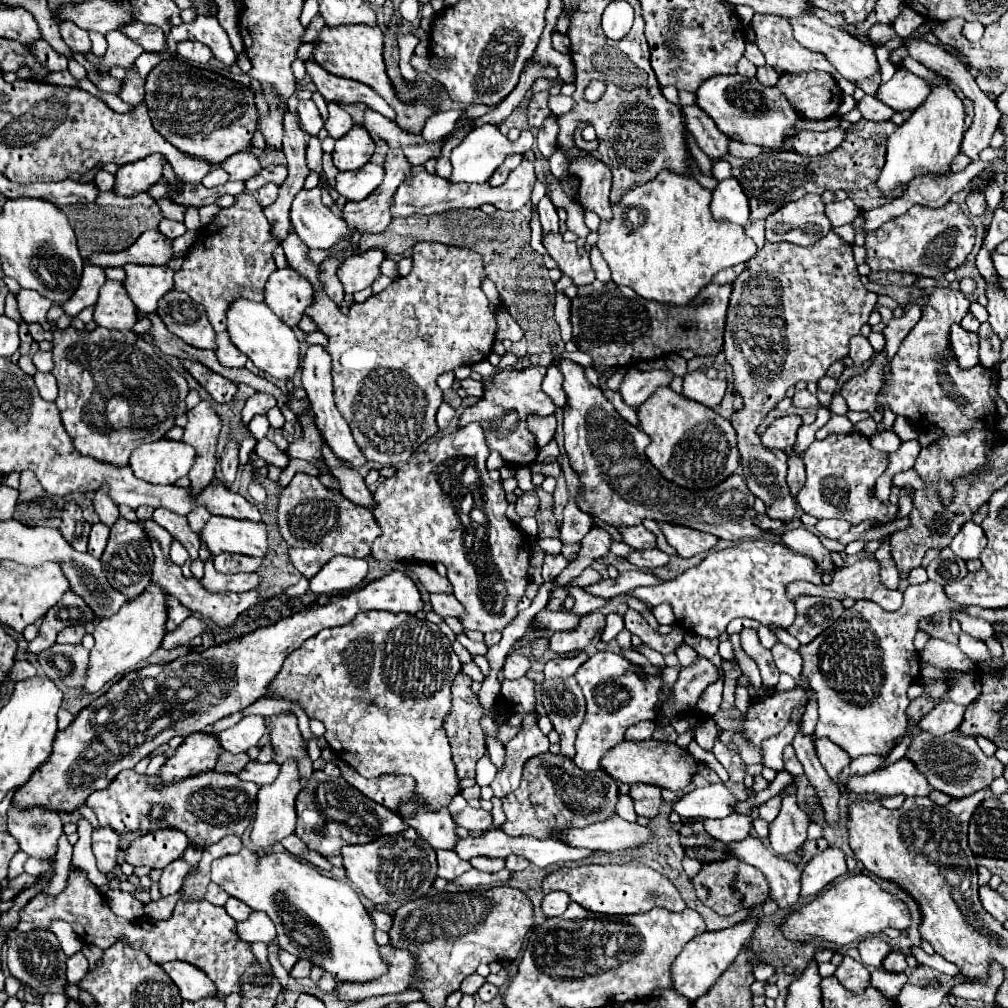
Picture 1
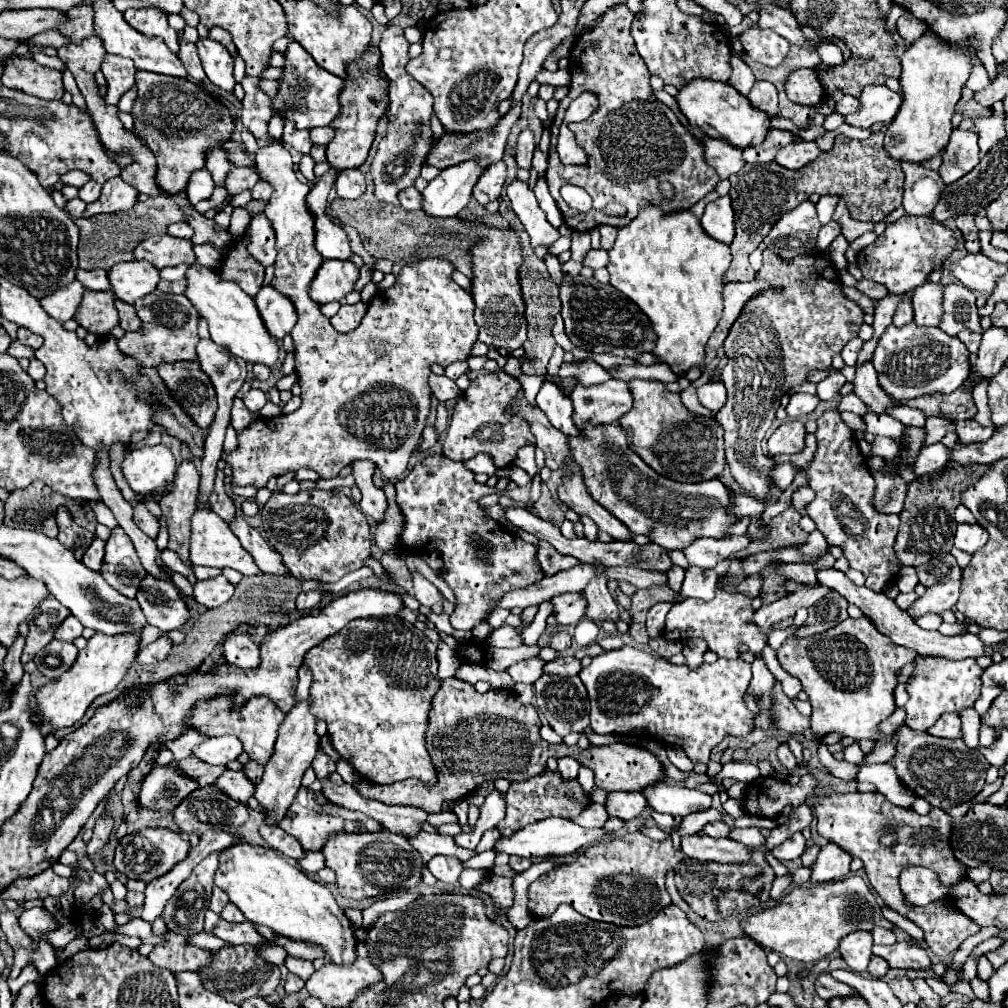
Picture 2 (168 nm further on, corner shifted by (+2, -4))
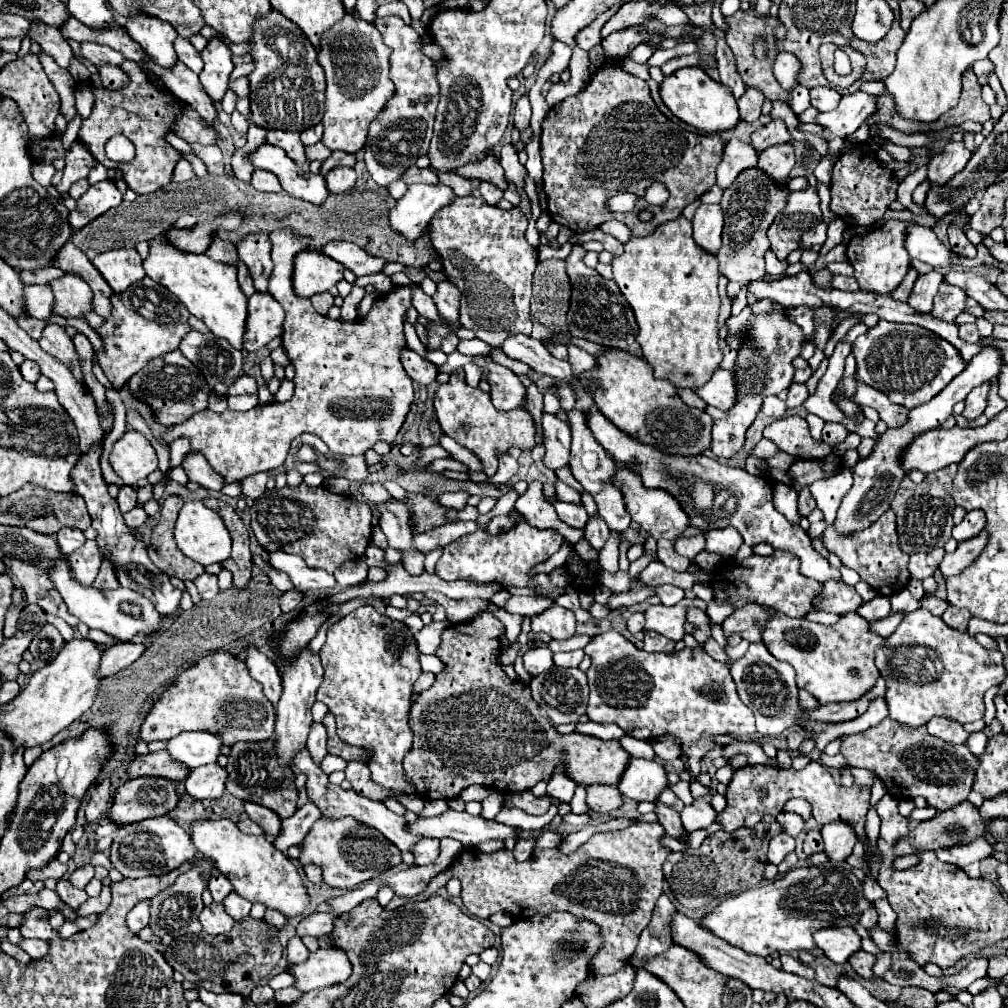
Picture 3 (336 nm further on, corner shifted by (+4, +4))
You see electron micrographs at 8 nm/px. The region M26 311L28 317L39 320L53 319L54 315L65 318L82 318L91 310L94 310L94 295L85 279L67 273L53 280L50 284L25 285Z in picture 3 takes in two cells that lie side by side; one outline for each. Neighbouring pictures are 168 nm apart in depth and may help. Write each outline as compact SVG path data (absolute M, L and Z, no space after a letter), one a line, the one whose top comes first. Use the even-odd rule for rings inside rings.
M67 273L50 282L54 291L54 315L82 318L94 310L94 295L85 279Z
M50 284L25 285L24 294L28 317L53 319L55 296Z

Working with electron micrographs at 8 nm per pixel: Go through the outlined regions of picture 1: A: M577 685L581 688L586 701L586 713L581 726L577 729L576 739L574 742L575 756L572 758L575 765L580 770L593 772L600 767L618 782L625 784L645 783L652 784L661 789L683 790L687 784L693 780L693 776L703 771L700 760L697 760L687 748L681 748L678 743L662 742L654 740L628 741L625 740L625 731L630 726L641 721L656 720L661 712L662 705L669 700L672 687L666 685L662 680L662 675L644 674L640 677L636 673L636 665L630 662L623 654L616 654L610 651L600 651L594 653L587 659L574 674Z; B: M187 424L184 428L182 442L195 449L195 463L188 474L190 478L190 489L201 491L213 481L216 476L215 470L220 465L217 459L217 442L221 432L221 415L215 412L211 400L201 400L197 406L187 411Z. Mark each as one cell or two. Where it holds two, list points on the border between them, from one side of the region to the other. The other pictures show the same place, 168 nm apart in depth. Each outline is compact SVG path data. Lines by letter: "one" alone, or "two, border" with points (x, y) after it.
A: two, border (624, 739), (612, 747), (600, 759), (601, 766)
B: one

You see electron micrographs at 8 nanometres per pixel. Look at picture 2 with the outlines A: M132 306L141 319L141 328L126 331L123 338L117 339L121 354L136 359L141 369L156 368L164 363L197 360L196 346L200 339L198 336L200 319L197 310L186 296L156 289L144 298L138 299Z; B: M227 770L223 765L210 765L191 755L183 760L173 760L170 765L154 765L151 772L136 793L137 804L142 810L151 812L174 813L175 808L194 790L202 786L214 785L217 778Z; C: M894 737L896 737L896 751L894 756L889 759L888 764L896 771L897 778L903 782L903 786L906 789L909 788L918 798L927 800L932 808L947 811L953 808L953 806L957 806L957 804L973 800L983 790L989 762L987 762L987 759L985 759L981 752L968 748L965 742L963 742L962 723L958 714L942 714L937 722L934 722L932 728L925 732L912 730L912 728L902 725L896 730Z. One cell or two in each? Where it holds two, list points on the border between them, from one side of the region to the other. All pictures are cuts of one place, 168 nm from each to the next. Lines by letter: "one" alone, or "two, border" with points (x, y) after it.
A: one
B: two, border (170, 765), (183, 775), (191, 778), (199, 786)
C: two, border (926, 732), (938, 737), (961, 739)

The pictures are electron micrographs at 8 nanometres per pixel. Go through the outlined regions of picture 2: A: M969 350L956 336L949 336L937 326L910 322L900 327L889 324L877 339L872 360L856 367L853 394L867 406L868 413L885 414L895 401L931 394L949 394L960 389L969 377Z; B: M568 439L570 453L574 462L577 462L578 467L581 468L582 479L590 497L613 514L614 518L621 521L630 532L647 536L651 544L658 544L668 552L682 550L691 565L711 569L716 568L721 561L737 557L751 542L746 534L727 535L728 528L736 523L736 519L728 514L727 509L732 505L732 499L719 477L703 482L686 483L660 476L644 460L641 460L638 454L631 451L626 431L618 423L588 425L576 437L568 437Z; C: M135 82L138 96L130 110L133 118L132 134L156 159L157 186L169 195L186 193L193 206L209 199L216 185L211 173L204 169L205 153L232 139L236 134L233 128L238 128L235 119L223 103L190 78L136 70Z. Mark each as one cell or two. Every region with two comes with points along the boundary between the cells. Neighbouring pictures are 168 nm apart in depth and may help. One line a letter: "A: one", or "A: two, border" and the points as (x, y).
A: two, border (871, 361), (871, 365), (876, 372), (878, 385), (894, 401)
B: two, border (728, 535), (720, 538), (698, 537), (683, 550)
C: two, border (203, 169), (195, 169), (190, 174), (184, 191)

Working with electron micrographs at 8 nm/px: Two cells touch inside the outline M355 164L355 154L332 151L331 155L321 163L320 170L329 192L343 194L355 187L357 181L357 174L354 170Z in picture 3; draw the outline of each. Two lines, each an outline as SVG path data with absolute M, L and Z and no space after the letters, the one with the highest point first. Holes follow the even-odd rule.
M332 151L331 155L321 163L321 172L324 177L328 172L336 167L348 166L354 167L356 164L356 156L352 153L343 153L341 151Z
M342 166L333 168L324 178L329 192L343 194L355 187L357 174L354 167Z

